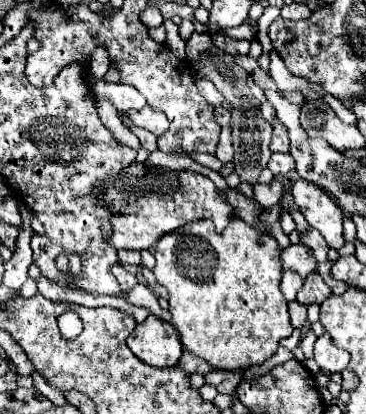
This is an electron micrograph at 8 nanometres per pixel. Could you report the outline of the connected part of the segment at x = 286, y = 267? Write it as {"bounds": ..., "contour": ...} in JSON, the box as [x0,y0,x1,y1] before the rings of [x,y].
{"bounds":[281,245,315,277],"contour":[[[291,245],[287,249],[281,249],[281,267],[283,271],[293,271],[301,277],[315,271],[315,259],[309,255],[307,247],[303,245]]]}

